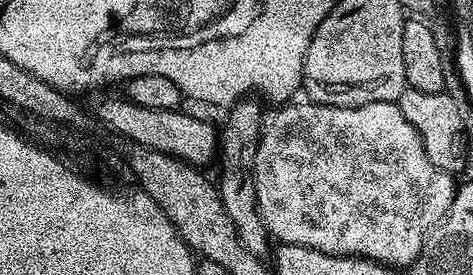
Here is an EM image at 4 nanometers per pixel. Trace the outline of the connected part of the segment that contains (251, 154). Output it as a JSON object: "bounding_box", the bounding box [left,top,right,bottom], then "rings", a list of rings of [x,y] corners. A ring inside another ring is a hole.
{"bounding_box":[217,96,271,256],"rings":[[[245,96],[236,103],[232,103],[226,111],[225,124],[219,130],[219,147],[217,156],[221,160],[221,178],[217,180],[219,195],[225,205],[229,218],[237,228],[238,238],[242,246],[250,254],[265,256],[270,253],[271,240],[264,222],[260,218],[259,209],[256,208],[256,186],[254,177],[255,160],[259,138],[262,134],[263,111],[255,102],[254,97]],[[268,252],[268,254],[266,254]]]}

